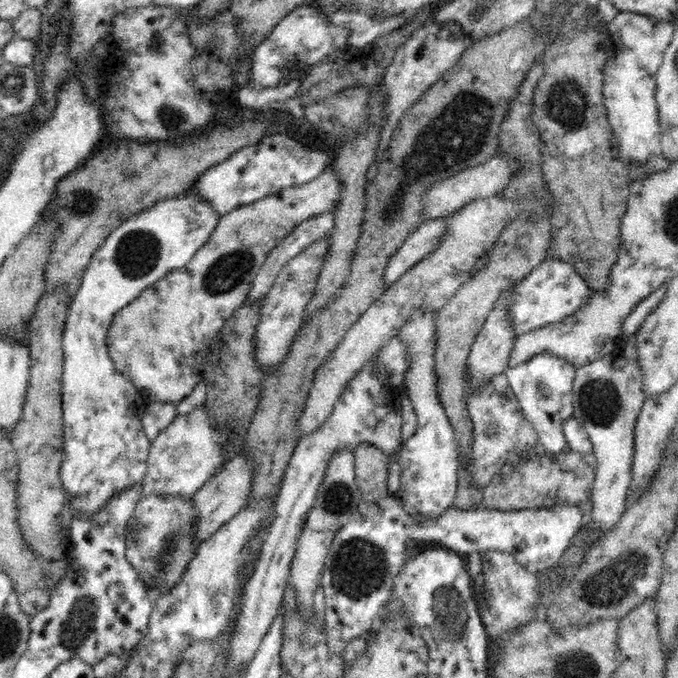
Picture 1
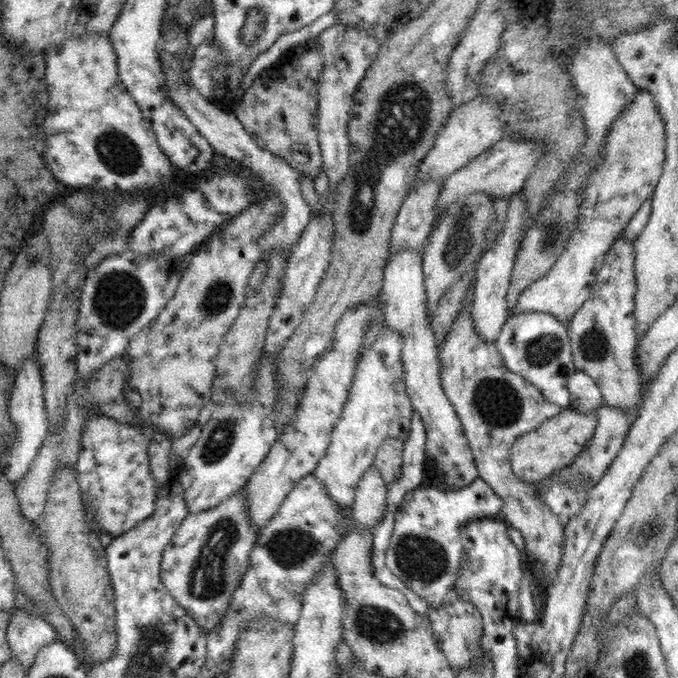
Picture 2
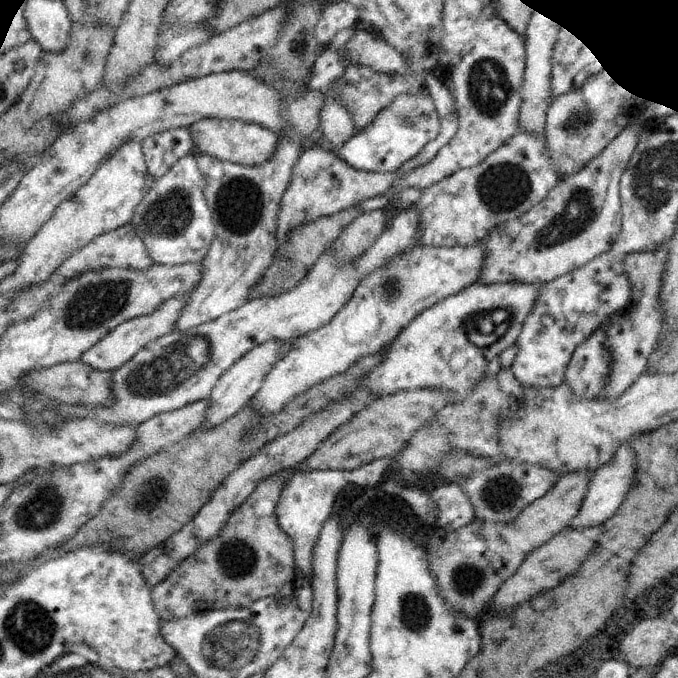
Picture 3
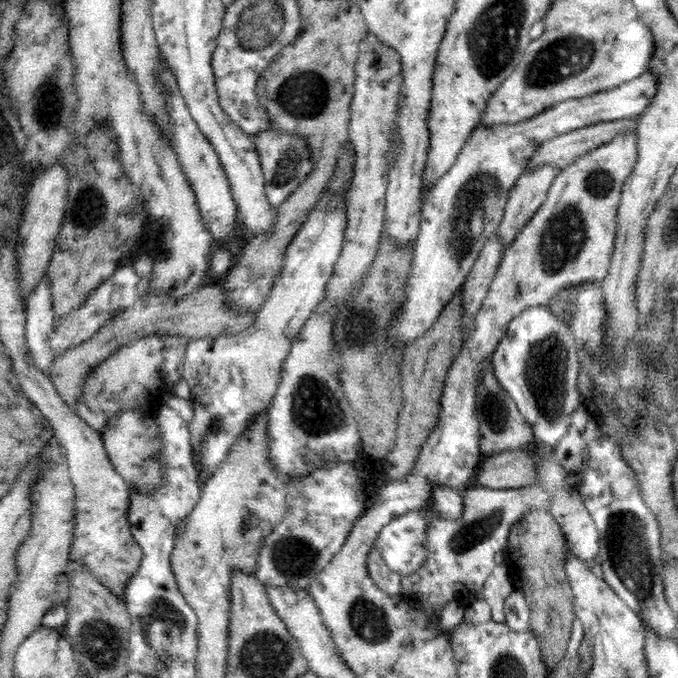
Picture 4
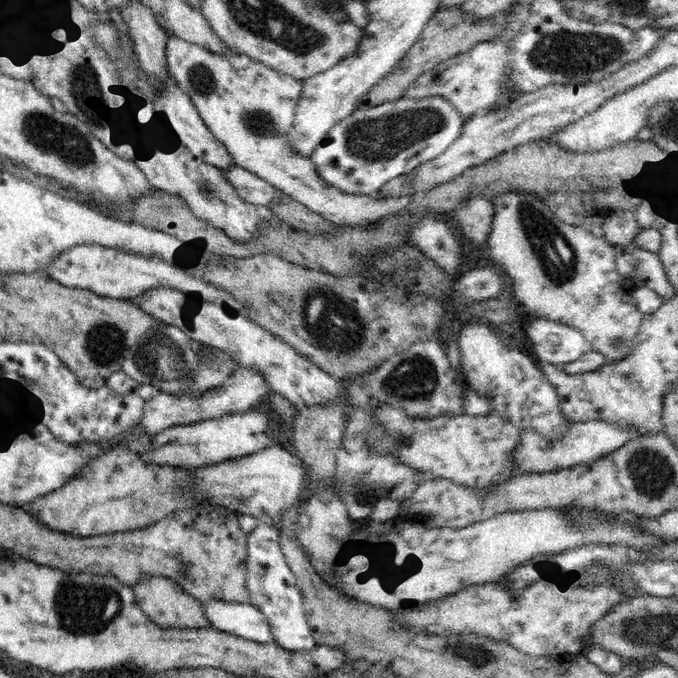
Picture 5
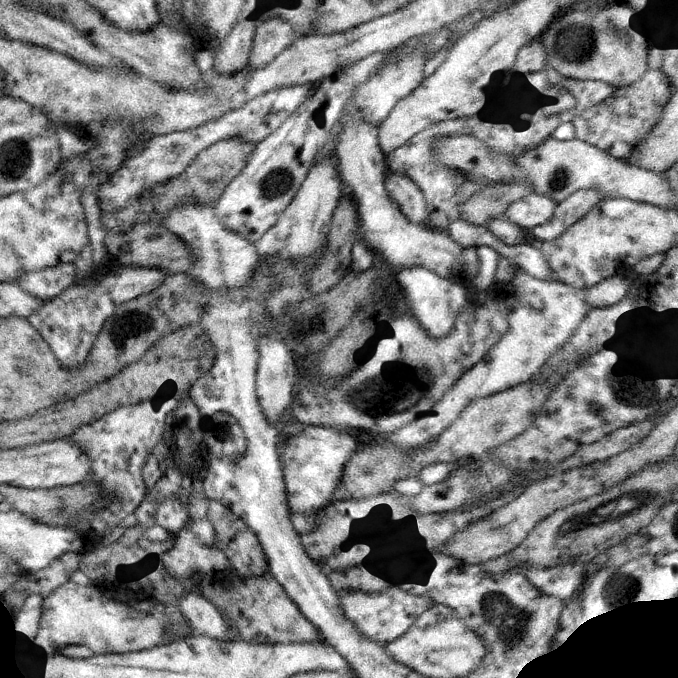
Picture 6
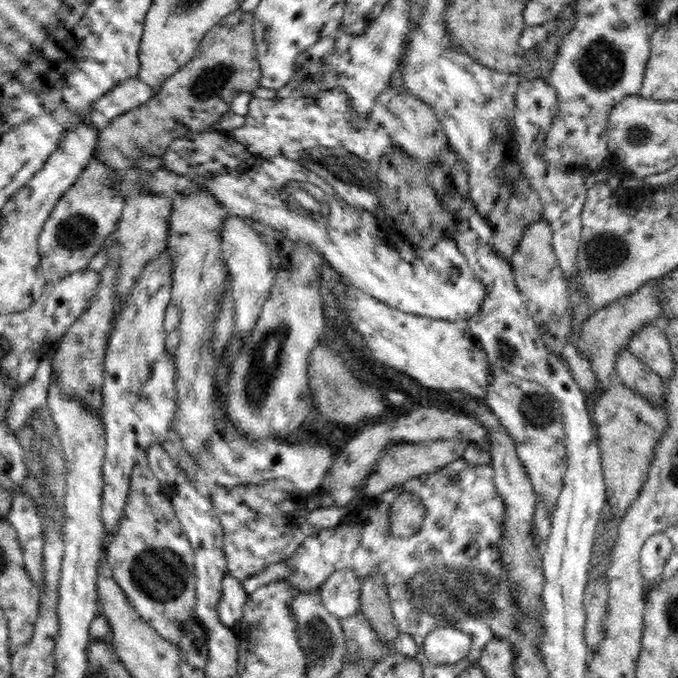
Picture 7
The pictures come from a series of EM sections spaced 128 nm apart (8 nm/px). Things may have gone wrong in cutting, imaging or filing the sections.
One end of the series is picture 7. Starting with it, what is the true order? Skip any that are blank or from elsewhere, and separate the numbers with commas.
7, 6, 5, 4, 3, 2, 1

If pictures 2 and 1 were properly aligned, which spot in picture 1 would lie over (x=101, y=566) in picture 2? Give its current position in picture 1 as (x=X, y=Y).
(x=64, y=512)

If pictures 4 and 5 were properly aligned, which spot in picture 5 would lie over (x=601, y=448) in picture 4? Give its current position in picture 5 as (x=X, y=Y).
(x=458, y=69)

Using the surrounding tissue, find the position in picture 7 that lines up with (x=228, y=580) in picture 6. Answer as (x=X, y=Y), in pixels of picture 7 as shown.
(x=176, y=129)

